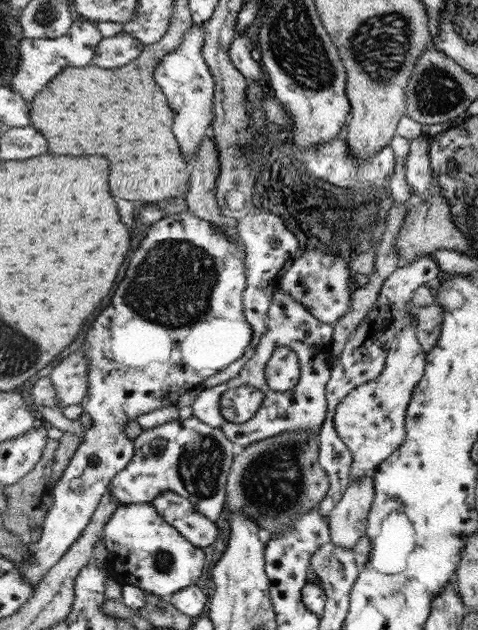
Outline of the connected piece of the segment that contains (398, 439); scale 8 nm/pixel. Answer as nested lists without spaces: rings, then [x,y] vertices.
[[[413,320],[409,327],[403,329],[392,340],[389,354],[386,356],[386,368],[382,374],[377,379],[354,388],[337,406],[337,414],[333,416],[333,425],[338,431],[338,435],[346,443],[347,448],[353,453],[353,463],[350,470],[351,483],[354,483],[354,480],[362,479],[362,476],[369,474],[369,472],[374,472],[383,460],[388,459],[405,443],[406,410],[426,370],[427,352],[418,340],[417,329],[417,320]]]

